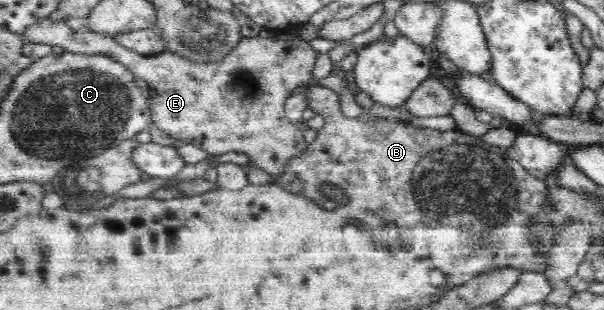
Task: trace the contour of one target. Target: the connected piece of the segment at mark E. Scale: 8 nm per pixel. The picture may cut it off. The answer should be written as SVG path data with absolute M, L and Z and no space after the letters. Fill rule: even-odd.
M49 16L38 20L34 26L24 30L24 36L33 43L60 46L74 54L98 54L110 57L124 65L135 77L138 77L151 94L149 114L151 122L156 124L174 140L186 140L213 155L230 151L247 154L252 162L265 170L272 179L276 178L287 162L295 155L301 155L309 145L304 138L302 124L292 122L285 117L284 107L288 97L300 84L307 84L313 77L312 69L318 53L310 43L300 36L290 40L274 37L243 37L240 44L224 60L211 64L209 62L190 62L177 54L163 50L157 55L144 55L122 46L113 37L88 32L86 28L73 31L65 22L54 22Z

